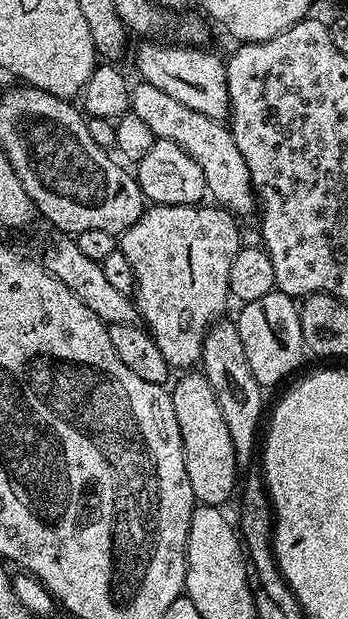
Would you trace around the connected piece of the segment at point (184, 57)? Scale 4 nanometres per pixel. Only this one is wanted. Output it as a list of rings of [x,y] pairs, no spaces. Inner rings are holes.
[[[142,42],[134,52],[134,64],[143,81],[176,98],[176,102],[196,110],[213,120],[225,121],[230,114],[230,99],[226,85],[226,65],[223,57],[205,52],[202,46],[181,46],[173,42]]]

